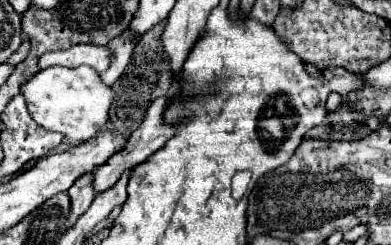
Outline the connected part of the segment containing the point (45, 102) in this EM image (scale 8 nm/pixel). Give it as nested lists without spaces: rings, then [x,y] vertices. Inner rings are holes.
[[[47,67],[35,73],[23,87],[23,97],[35,123],[49,131],[61,133],[71,143],[83,143],[93,139],[109,119],[113,103],[113,91],[107,87],[99,73],[91,67]]]

